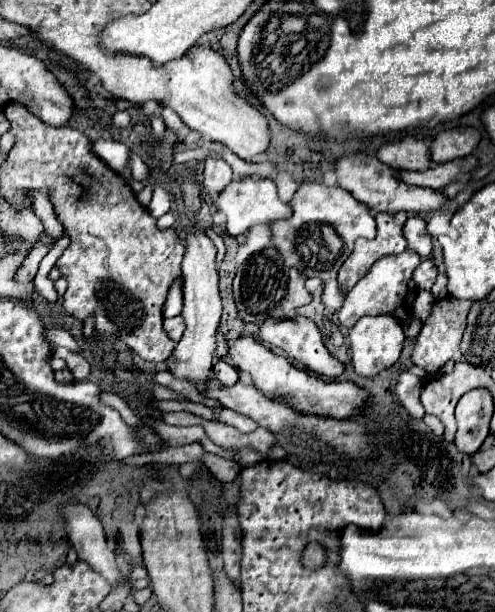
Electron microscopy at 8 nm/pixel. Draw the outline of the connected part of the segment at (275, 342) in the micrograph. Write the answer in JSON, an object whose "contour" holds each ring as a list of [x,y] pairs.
{"contour":[[[300,316],[300,322],[296,322],[296,320],[266,320],[260,326],[258,336],[260,336],[260,340],[264,344],[272,344],[272,346],[282,348],[288,356],[292,356],[294,360],[298,360],[300,364],[304,364],[306,368],[310,368],[316,374],[324,374],[324,376],[330,376],[330,378],[338,378],[344,372],[344,364],[340,360],[336,360],[326,350],[324,342],[322,342],[322,334],[320,334],[318,326],[310,318]]]}

